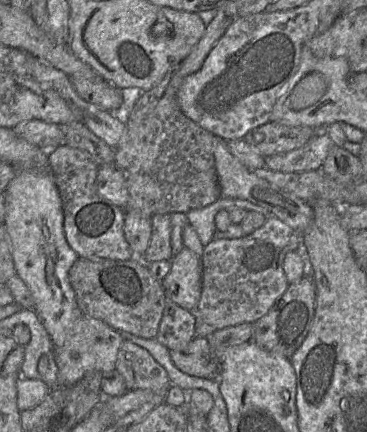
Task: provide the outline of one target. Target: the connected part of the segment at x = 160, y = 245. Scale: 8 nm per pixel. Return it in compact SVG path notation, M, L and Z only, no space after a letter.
M153 214L151 216L151 238L148 247L142 257L146 264L157 261L171 261L172 225L170 214Z

